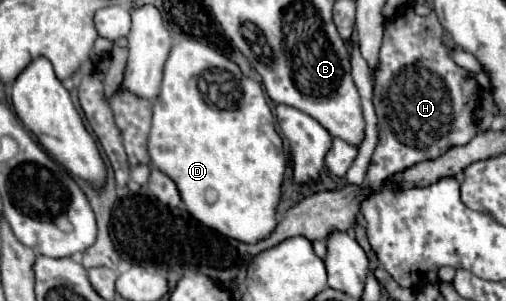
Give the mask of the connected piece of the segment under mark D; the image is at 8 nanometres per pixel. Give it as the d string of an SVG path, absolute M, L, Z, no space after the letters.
M197 40L175 44L163 68L161 92L153 100L153 126L147 140L151 162L173 178L189 214L201 224L247 244L273 232L287 162L263 88L253 78L243 76L235 62Z

